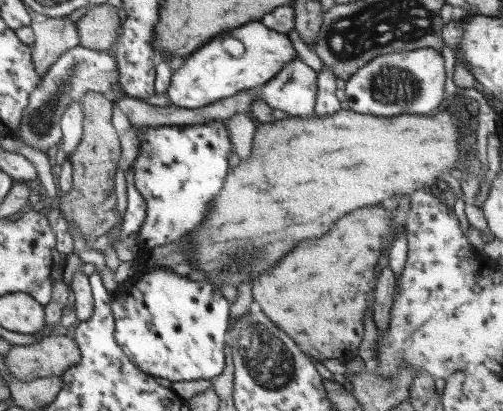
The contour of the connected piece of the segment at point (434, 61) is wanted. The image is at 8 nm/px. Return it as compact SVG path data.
M420 47L414 51L379 55L342 85L350 110L387 118L406 113L434 113L444 99L444 81L446 73L440 52L432 47Z

